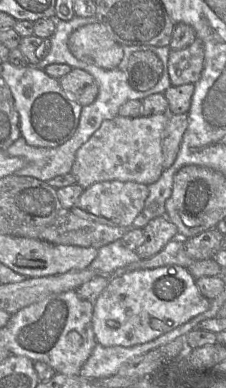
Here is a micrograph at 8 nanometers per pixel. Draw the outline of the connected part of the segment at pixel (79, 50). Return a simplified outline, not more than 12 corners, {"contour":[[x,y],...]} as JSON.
{"contour":[[99,22],[75,30],[68,47],[78,60],[108,70],[123,46]]}

